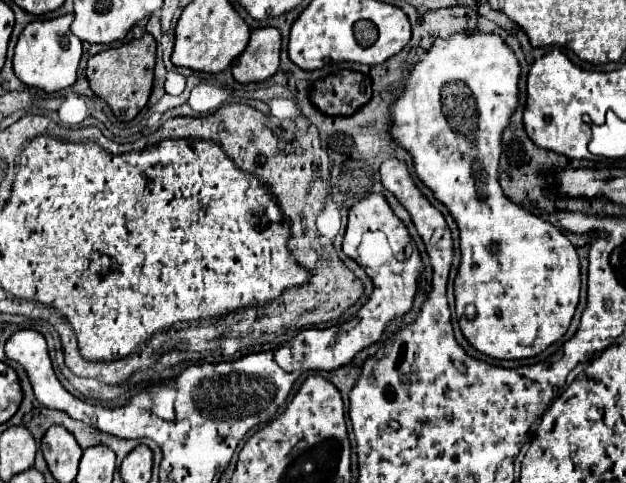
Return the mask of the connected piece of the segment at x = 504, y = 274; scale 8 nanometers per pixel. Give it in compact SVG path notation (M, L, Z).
M456 32L456 34L450 34L448 38L436 38L432 42L432 46L428 48L428 52L416 62L416 66L412 68L412 72L404 80L404 90L396 98L396 102L392 104L392 126L390 126L390 136L394 138L394 142L398 142L398 146L402 146L404 150L410 152L412 160L414 160L414 170L416 170L416 176L420 178L420 182L426 184L432 190L434 198L440 200L448 208L448 212L454 216L456 226L460 230L462 258L460 258L458 276L454 280L456 314L458 314L460 330L472 348L476 348L478 352L488 354L488 356L494 354L492 358L498 358L498 360L530 358L530 356L536 356L542 350L546 350L556 340L560 340L566 334L570 320L574 316L574 310L578 304L578 288L580 288L580 262L578 262L576 246L556 226L534 216L532 212L524 210L522 206L510 202L498 184L498 158L500 158L500 150L502 150L500 136L502 136L502 130L508 126L510 114L516 110L516 104L518 104L518 78L520 78L518 60L516 60L514 52L510 50L510 46L498 34Z

